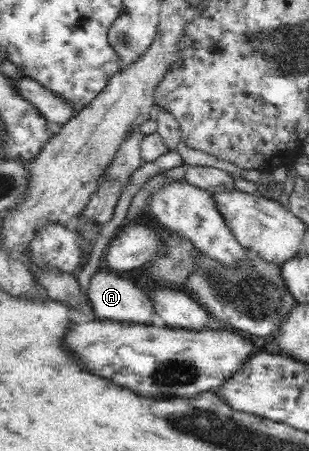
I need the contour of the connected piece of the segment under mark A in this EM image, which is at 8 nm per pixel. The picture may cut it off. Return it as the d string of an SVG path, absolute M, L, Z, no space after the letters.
M98 266L91 277L87 297L96 319L149 324L153 310L143 289L132 280Z

